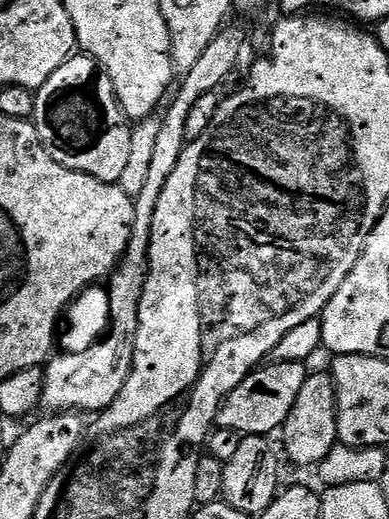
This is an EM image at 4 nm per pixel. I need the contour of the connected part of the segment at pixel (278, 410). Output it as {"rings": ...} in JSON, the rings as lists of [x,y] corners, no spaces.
{"rings":[[[274,362],[252,371],[223,400],[217,425],[243,436],[270,436],[273,430],[274,433],[281,431],[288,420],[288,412],[292,412],[292,404],[296,404],[296,396],[300,396],[300,388],[304,388],[307,373],[308,366],[304,362]]]}

